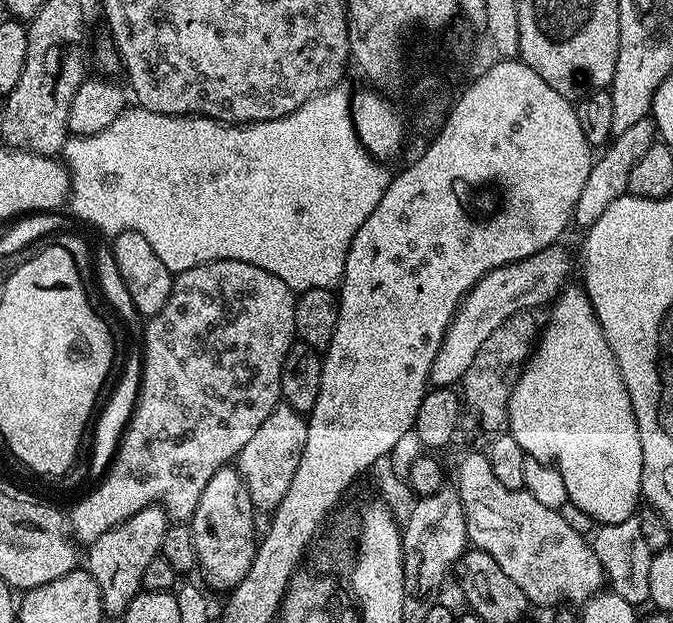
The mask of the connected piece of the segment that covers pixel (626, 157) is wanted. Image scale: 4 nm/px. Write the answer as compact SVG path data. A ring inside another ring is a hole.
M648 118L634 122L630 130L615 133L614 138L609 140L601 151L605 152L601 156L599 153L592 161L590 175L586 178L586 186L582 186L582 194L578 194L578 206L574 217L575 227L578 226L581 230L591 228L594 222L598 222L598 218L602 218L602 214L606 214L606 206L610 206L610 202L614 202L628 192L630 170L634 168L634 162L638 162L638 158L642 158L642 154L652 144L657 143L657 140L655 123Z

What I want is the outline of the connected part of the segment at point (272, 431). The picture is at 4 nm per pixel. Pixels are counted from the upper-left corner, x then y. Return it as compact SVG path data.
M283 402L258 426L254 438L242 446L239 456L234 461L234 467L250 490L253 509L271 514L282 502L290 482L294 479L294 470L298 470L298 458L302 458L302 446L306 446L307 419L301 413L295 412L291 406Z

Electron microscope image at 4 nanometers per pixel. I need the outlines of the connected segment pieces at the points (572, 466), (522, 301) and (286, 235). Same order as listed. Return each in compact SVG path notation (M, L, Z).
M583 287L566 289L554 304L555 300L548 325L545 328L543 325L524 373L508 399L506 428L525 454L545 452L548 456L556 456L554 467L566 484L569 501L578 506L578 510L590 514L592 521L600 526L624 522L634 516L642 500L642 442L638 438L638 422L634 418L630 394Z
M555 247L543 248L538 250L538 254L530 254L530 258L522 258L513 264L490 270L466 293L434 358L430 377L433 385L459 385L470 362L474 362L474 354L478 354L478 346L482 346L482 342L486 342L486 338L490 338L490 334L494 334L494 330L506 322L506 318L516 312L537 310L544 303L549 303L548 275L556 264L556 251Z
M337 86L320 92L298 106L298 110L282 118L259 120L257 124L225 124L222 120L211 120L209 116L167 116L139 106L125 107L124 113L114 118L114 122L110 122L110 126L106 126L102 134L69 135L65 142L62 160L70 177L70 208L72 204L73 214L78 219L93 224L100 232L142 234L142 238L150 242L150 247L154 249L154 254L158 254L158 259L166 266L166 270L174 274L202 266L206 262L237 260L250 262L250 266L262 266L262 270L274 274L274 278L282 278L282 282L286 282L286 286L290 286L297 294L311 288L335 289L344 278L350 242L354 234L358 234L358 226L362 226L362 222L370 218L374 206L382 202L382 194L388 188L390 179L390 172L384 169L387 167L381 161L373 160L356 137L356 128L352 124L352 97L351 91L347 92L344 86Z

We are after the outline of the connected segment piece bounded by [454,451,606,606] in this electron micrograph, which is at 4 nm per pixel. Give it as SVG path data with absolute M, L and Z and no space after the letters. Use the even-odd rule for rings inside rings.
M483 451L464 452L457 458L454 487L460 496L462 510L466 514L469 545L490 554L490 558L494 558L494 562L502 566L502 571L519 586L522 594L526 594L529 605L560 604L565 600L568 603L565 605L580 606L605 587L603 564L595 556L591 543L574 530L570 530L560 511L542 506L542 503L528 491L516 491L502 486L496 480L488 457Z

